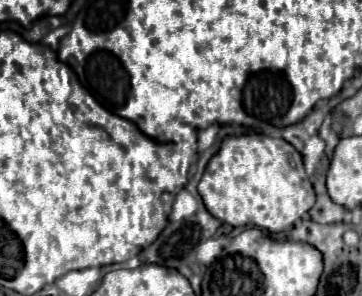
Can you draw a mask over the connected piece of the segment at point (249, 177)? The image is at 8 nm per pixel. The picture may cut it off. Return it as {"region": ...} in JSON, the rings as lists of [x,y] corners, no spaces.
{"region":[[[238,135],[226,137],[220,145],[220,151],[208,161],[206,171],[198,184],[198,193],[206,205],[206,209],[220,221],[232,227],[260,227],[270,233],[280,233],[292,229],[294,221],[298,221],[304,213],[308,213],[314,205],[314,187],[304,171],[302,155],[284,139],[274,139],[268,135]]]}

